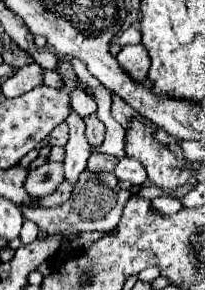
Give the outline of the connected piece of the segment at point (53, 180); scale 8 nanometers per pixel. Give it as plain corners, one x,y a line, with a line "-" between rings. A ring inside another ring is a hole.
47,161
45,165
29,171
27,175
27,181
25,181
25,189
27,189
27,195
33,199
33,201
39,201
51,193
55,193
57,185
61,185
63,181
63,165
61,163
51,163

